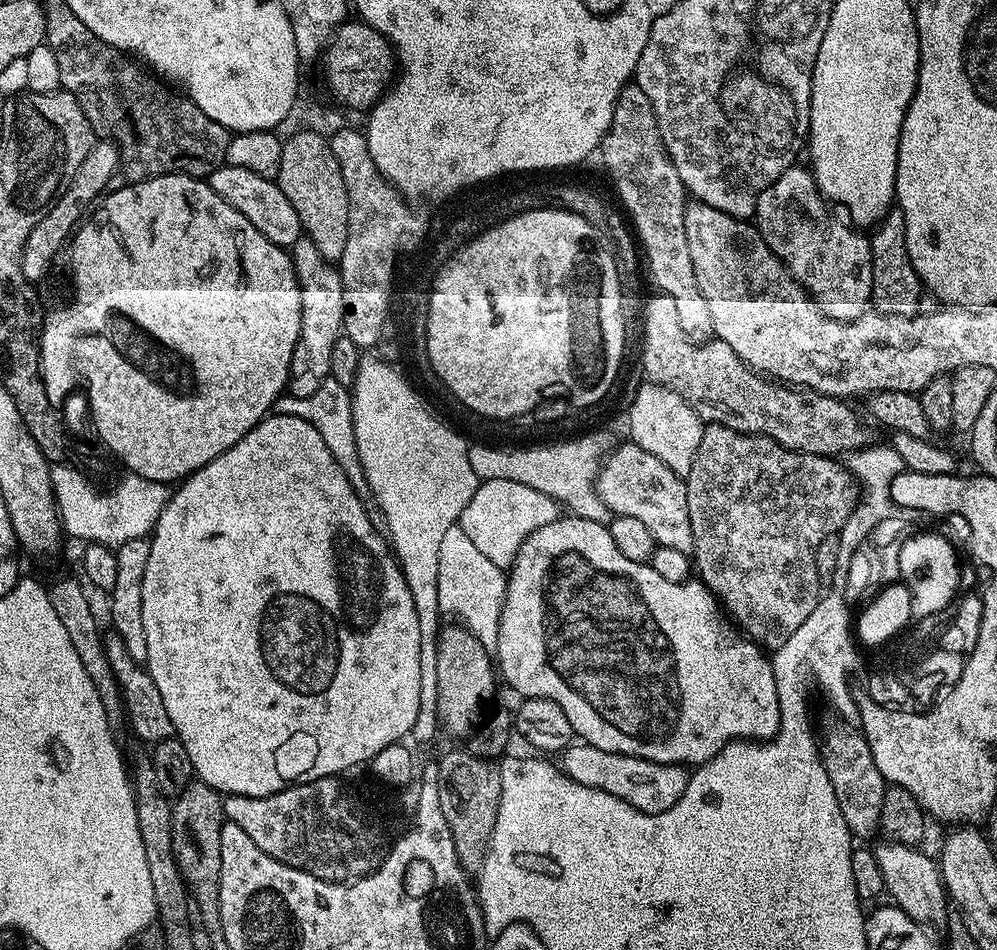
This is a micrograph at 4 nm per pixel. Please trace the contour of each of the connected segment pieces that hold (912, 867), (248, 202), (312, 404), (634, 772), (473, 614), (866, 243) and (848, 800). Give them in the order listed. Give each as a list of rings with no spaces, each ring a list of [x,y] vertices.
[[[883,842],[876,848],[876,864],[880,867],[880,880],[892,895],[891,903],[912,920],[925,926],[943,925],[948,919],[950,901],[944,891],[944,879],[940,877],[940,865],[919,847],[910,844]]]
[[[227,162],[208,173],[206,179],[214,194],[230,202],[230,206],[234,206],[238,214],[245,216],[261,234],[270,238],[270,242],[274,242],[280,248],[291,249],[292,243],[301,239],[302,229],[298,214],[276,180],[267,180],[262,178],[262,174],[242,170],[242,166],[234,166]]]
[[[329,378],[322,382],[322,386],[318,386],[318,390],[314,394],[310,394],[306,398],[298,398],[291,394],[279,396],[274,405],[274,412],[277,416],[297,416],[310,422],[310,426],[314,426],[318,430],[318,434],[322,434],[326,446],[330,446],[330,454],[334,454],[338,466],[342,466],[342,470],[350,478],[350,486],[354,486],[354,494],[358,494],[358,498],[365,502],[372,500],[370,482],[366,478],[366,474],[362,470],[362,462],[358,458],[358,442],[354,442],[352,394],[348,386]]]
[[[583,742],[573,743],[565,748],[562,758],[562,771],[574,782],[582,782],[582,786],[597,788],[606,794],[614,794],[614,798],[622,798],[630,806],[650,813],[670,810],[670,806],[674,806],[674,802],[678,802],[678,798],[686,794],[690,775],[689,769],[682,764],[650,762],[641,756],[598,750]]]
[[[459,526],[446,530],[438,550],[438,606],[445,617],[457,616],[464,629],[489,650],[495,649],[498,642],[498,622],[502,618],[507,585],[505,569],[484,557]]]
[[[793,166],[788,168],[774,183],[770,186],[766,186],[766,190],[762,190],[762,194],[756,200],[754,227],[760,232],[760,236],[766,242],[766,246],[770,246],[770,250],[773,254],[783,262],[788,273],[808,291],[809,296],[815,300],[817,306],[819,306],[827,316],[835,320],[856,320],[859,316],[869,311],[872,303],[872,241],[863,231],[849,226],[843,219],[840,221],[832,217],[831,210],[833,211],[833,209],[830,207],[829,201],[825,200],[824,197],[821,196],[820,191],[816,189],[816,179],[812,176],[811,171],[809,171],[807,167],[800,167],[801,166]]]
[[[840,723],[844,724],[830,729],[825,738],[823,736],[822,759],[826,774],[830,778],[830,786],[834,786],[834,794],[840,803],[842,818],[846,818],[846,826],[853,837],[860,841],[874,835],[880,828],[886,781],[882,778],[878,766],[874,766],[874,754],[870,754],[870,746],[864,741],[863,731],[856,726],[851,728],[848,725],[851,723]]]

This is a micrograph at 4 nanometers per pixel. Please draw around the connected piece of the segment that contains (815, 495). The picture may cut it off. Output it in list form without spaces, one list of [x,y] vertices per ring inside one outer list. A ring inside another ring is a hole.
[[[708,424],[702,434],[702,442],[698,442],[698,454],[694,454],[694,466],[690,466],[690,474],[686,477],[686,506],[690,510],[690,530],[694,534],[691,550],[694,568],[699,579],[703,580],[707,588],[716,595],[723,611],[738,625],[739,631],[748,639],[756,641],[765,650],[782,647],[786,638],[790,638],[790,634],[794,634],[794,630],[798,630],[798,626],[802,626],[802,622],[810,618],[814,606],[820,601],[822,595],[816,565],[818,546],[822,543],[822,538],[839,533],[852,508],[858,503],[857,481],[843,463],[836,463],[840,462],[831,456],[795,452],[765,436],[751,436],[748,432],[727,428],[724,424]]]

